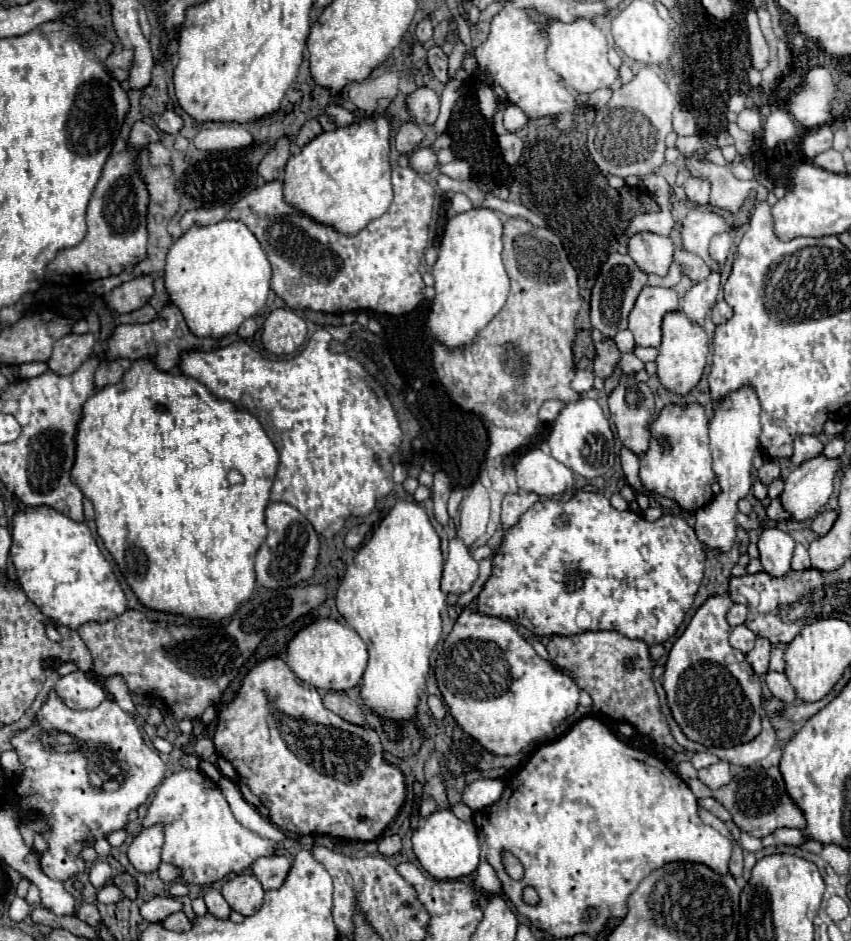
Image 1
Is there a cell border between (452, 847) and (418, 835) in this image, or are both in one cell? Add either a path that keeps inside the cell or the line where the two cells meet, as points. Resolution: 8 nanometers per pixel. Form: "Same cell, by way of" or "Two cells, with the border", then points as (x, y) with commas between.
Same cell, by way of (446, 837)

